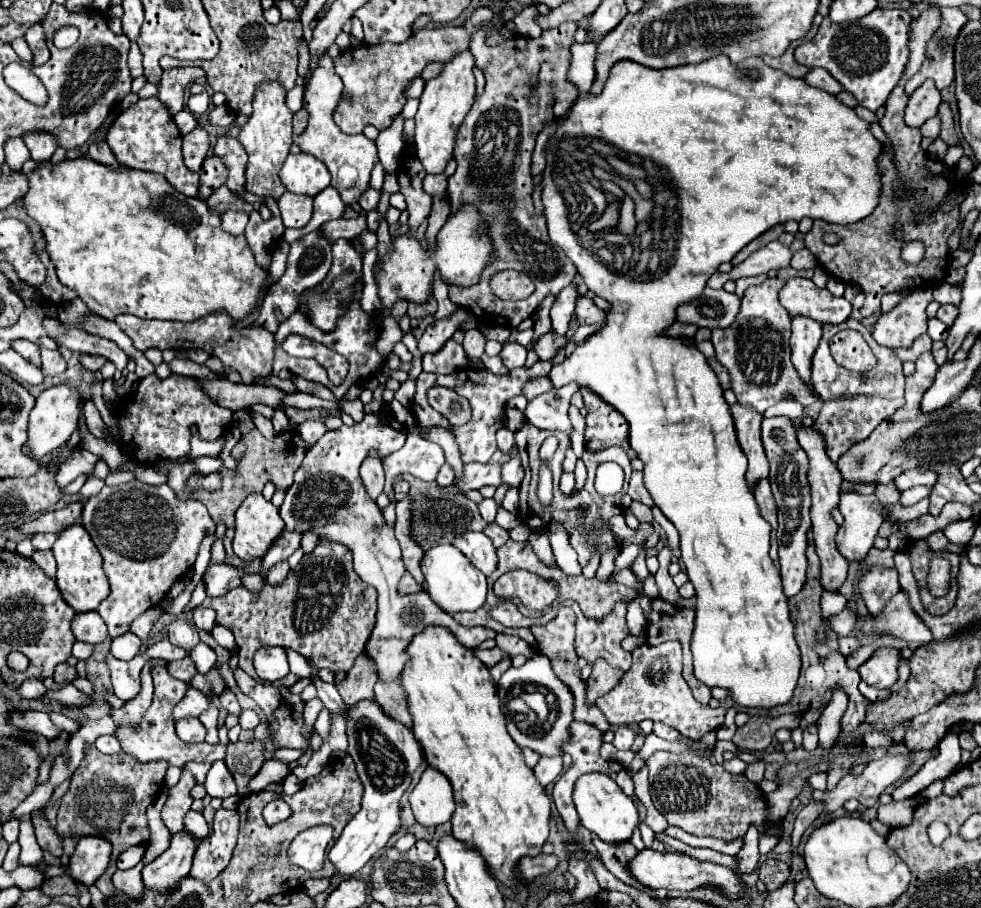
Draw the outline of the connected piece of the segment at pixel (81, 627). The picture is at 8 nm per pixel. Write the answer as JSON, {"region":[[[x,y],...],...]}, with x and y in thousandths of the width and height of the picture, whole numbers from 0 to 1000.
{"region":[[[88,674],[88,676],[77,676],[73,685],[73,694],[77,705],[92,707],[92,709],[102,709],[108,705],[110,694],[106,683],[98,674]]]}

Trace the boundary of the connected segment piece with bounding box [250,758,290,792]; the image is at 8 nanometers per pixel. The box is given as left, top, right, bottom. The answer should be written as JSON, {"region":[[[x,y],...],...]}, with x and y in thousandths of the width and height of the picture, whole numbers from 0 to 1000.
{"region":[[[275,835],[275,837],[269,839],[267,848],[255,859],[255,870],[257,870],[257,872],[269,870],[269,868],[275,866],[275,863],[283,863],[283,861],[287,861],[294,852],[296,852],[296,841],[294,841],[294,839]]]}

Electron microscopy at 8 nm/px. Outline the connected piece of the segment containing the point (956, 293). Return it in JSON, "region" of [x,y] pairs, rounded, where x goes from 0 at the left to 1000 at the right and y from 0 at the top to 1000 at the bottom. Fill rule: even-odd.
{"region":[[[960,311],[958,315],[954,315],[954,317],[952,317],[952,330],[954,330],[954,333],[962,333],[962,335],[972,335],[972,337],[979,337],[981,322],[979,322],[979,317],[968,315],[968,313]]]}

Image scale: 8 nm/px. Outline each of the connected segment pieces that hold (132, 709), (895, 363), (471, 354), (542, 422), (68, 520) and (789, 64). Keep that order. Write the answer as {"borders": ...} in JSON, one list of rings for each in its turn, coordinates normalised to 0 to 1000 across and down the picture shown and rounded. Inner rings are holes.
{"borders":[[[[149,729],[149,733],[145,736],[143,740],[143,751],[145,751],[145,758],[141,762],[139,769],[135,769],[133,773],[128,773],[124,780],[116,782],[114,784],[114,791],[120,800],[139,800],[143,795],[143,791],[149,786],[149,782],[153,780],[155,775],[155,744],[153,744],[153,729]]],[[[864,350],[862,355],[854,357],[854,359],[848,359],[848,357],[842,357],[842,359],[840,359],[840,368],[838,368],[836,381],[834,381],[834,385],[832,385],[830,394],[828,394],[828,423],[830,423],[832,432],[836,434],[836,438],[838,438],[840,443],[842,443],[842,441],[852,441],[852,438],[869,438],[869,436],[875,436],[875,434],[911,438],[911,414],[922,414],[922,412],[919,412],[919,399],[915,396],[915,392],[911,390],[911,385],[905,385],[905,383],[893,379],[893,374],[889,372],[889,366],[887,366],[879,355],[873,359],[871,350]],[[860,361],[873,361],[873,363],[877,363],[877,368],[881,370],[881,374],[883,374],[885,381],[889,383],[891,392],[895,394],[895,403],[893,403],[891,407],[887,407],[887,410],[877,410],[877,412],[875,412],[875,410],[866,410],[866,407],[854,403],[854,401],[850,399],[850,394],[848,394],[848,390],[846,390],[846,385],[844,385],[844,374],[846,374],[852,366],[856,366],[856,363],[860,363]]],[[[475,363],[475,372],[473,372],[471,381],[479,396],[489,394],[493,390],[493,379],[495,379],[495,372],[491,370],[489,363]]],[[[581,421],[575,427],[561,430],[555,436],[548,436],[538,443],[534,452],[534,460],[550,474],[571,474],[581,476],[583,467],[579,460],[579,447],[585,432],[589,432],[589,423]]],[[[75,553],[63,562],[53,562],[53,564],[41,566],[33,575],[22,577],[20,584],[27,590],[37,588],[37,586],[63,586],[65,581],[82,575],[82,564],[84,564],[84,553]]],[[[807,46],[807,48],[803,51],[803,55],[801,55],[797,62],[793,62],[793,64],[777,62],[777,66],[779,66],[783,73],[787,73],[787,75],[791,75],[791,77],[797,77],[797,79],[801,79],[801,81],[805,81],[805,84],[809,84],[809,86],[820,86],[820,84],[826,79],[826,75],[822,75],[822,73],[818,73],[818,70],[813,70],[813,68],[809,66],[809,55],[811,55],[813,48],[815,48],[815,46]]]]}

